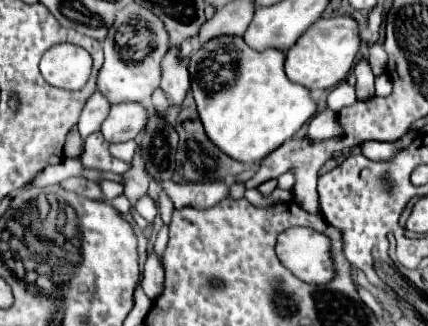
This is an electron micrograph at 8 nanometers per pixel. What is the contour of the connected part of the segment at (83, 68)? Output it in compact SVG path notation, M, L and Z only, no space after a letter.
M71 43L51 47L40 61L40 71L44 79L54 87L70 87L70 83L86 83L90 77L90 69L92 69L90 54Z

